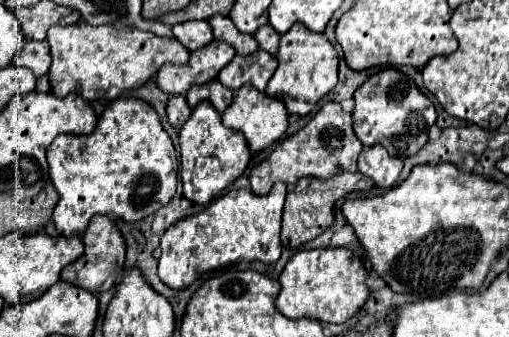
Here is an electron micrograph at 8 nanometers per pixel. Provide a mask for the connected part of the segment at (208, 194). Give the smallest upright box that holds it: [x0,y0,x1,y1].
[179,101,250,203]

